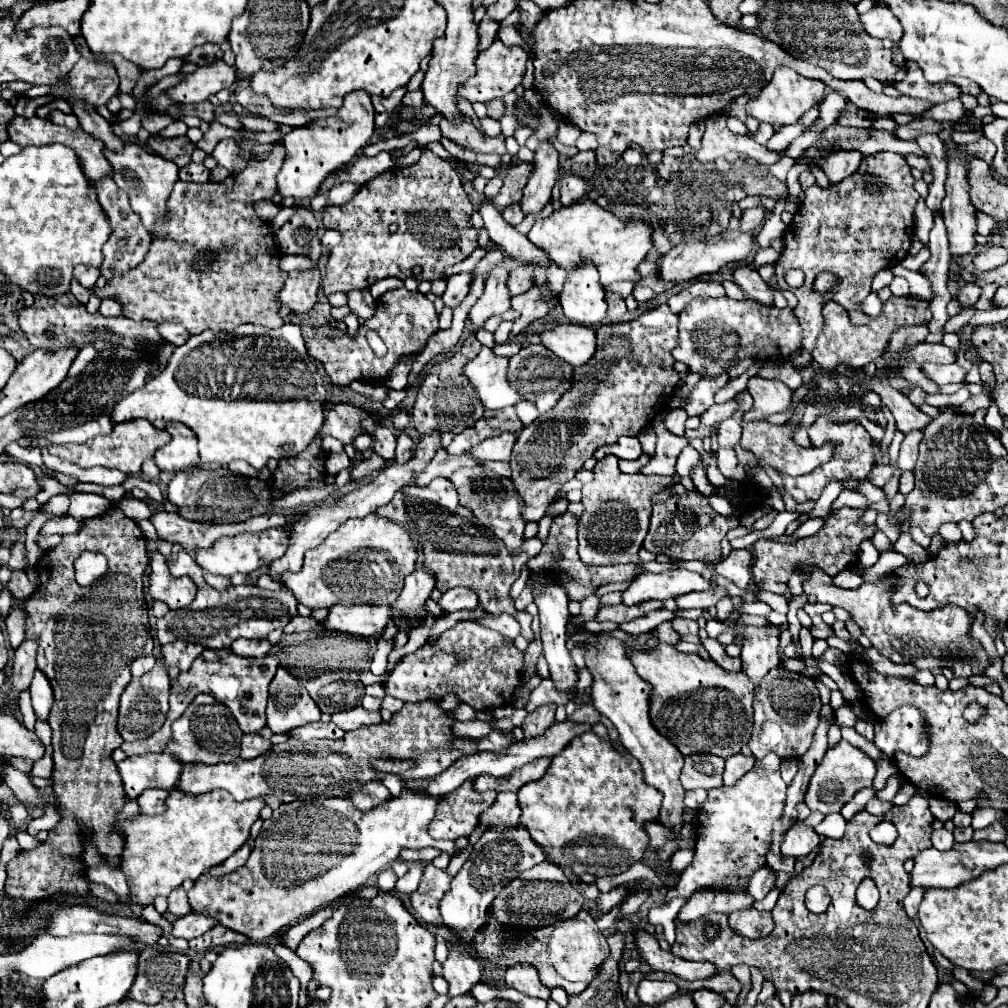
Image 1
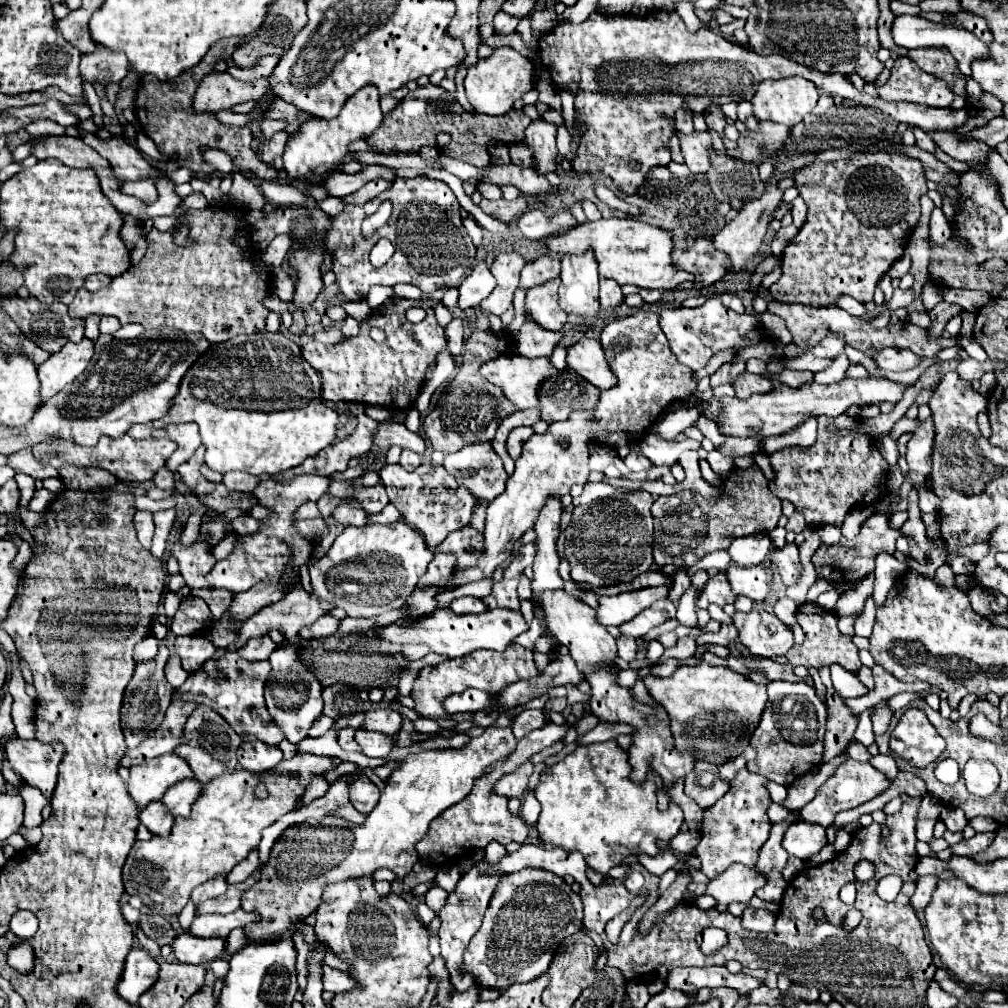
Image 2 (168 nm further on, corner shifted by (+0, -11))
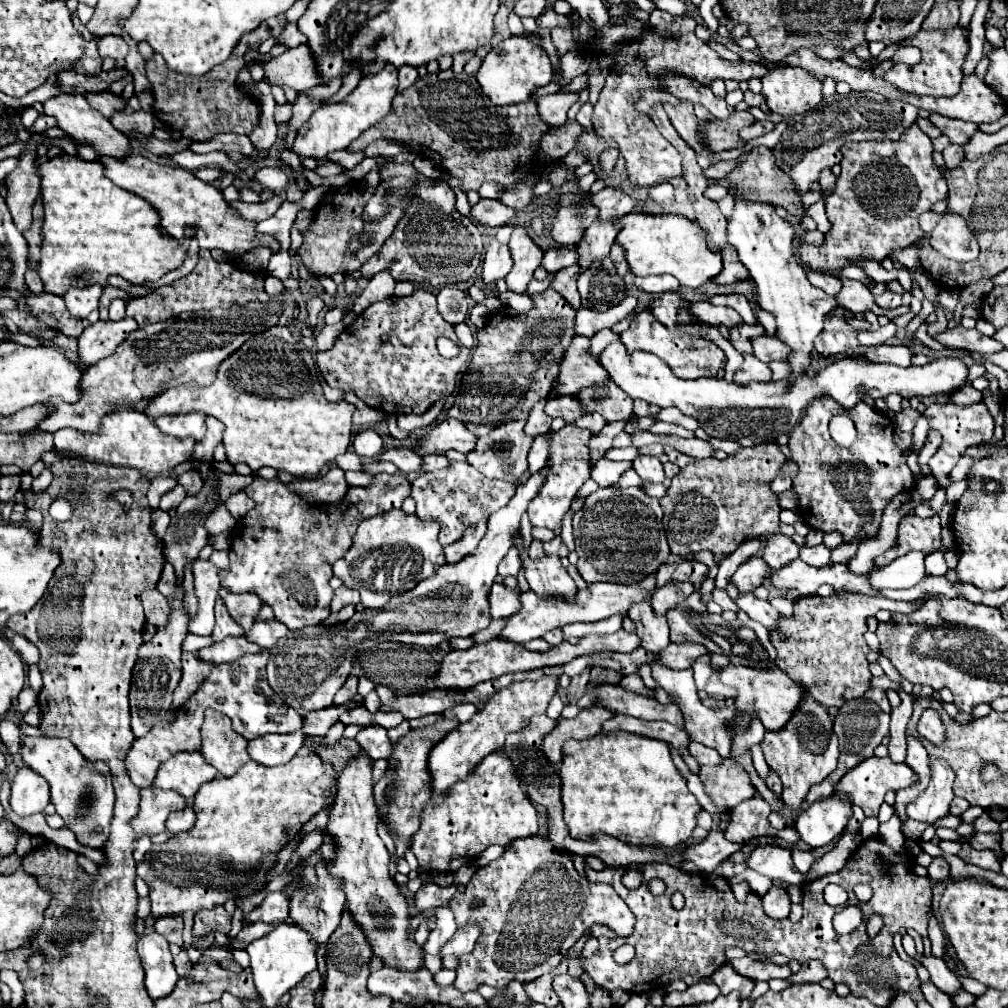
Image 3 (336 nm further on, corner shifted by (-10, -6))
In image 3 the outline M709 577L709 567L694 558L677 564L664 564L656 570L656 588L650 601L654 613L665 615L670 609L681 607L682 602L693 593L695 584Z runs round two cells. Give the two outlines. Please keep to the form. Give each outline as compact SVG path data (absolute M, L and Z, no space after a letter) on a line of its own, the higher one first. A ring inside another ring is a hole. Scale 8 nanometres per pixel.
M694 558L677 564L664 564L656 570L656 587L663 586L667 582L691 582L701 584L709 577L709 567L695 561Z
M667 582L656 587L651 593L650 601L654 613L665 615L670 609L681 607L682 602L696 590L691 582Z

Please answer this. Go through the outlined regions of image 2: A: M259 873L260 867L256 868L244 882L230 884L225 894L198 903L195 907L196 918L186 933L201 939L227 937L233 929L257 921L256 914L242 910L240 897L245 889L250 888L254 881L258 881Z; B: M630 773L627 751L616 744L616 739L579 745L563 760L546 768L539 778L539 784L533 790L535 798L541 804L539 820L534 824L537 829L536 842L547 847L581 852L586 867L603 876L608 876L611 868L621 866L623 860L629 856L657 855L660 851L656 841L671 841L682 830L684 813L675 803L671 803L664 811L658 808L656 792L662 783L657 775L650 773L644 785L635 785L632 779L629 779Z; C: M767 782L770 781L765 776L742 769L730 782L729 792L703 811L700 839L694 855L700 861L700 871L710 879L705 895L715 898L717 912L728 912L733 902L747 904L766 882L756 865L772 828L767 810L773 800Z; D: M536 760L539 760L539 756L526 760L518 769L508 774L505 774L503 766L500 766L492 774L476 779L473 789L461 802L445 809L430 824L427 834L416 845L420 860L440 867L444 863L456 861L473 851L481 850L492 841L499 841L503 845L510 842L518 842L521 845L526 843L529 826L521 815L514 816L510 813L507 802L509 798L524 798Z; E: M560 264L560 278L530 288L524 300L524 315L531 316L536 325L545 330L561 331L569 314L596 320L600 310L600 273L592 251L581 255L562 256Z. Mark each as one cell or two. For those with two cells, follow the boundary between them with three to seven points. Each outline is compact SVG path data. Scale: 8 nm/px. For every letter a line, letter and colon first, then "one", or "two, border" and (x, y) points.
A: two, border (240, 907), (232, 912), (212, 912), (196, 916)
B: one
C: two, border (755, 867), (748, 867), (743, 863), (734, 862), (710, 879)
D: two, border (504, 773), (494, 784), (493, 790), (498, 795), (503, 795), (507, 799)
E: two, border (560, 278), (557, 288), (557, 303), (568, 314)

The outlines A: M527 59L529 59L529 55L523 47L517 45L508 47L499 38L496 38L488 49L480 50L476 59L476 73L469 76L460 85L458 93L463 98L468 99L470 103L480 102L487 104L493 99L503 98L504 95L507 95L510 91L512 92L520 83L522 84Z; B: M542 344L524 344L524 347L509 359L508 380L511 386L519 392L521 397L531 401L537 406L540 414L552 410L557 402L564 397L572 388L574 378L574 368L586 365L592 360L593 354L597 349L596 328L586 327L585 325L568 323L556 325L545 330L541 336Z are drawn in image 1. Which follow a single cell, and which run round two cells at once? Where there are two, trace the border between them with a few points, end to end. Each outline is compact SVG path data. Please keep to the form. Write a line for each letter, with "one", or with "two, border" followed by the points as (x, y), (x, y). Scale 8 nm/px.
A: one
B: two, border (542, 345), (552, 350), (573, 368)

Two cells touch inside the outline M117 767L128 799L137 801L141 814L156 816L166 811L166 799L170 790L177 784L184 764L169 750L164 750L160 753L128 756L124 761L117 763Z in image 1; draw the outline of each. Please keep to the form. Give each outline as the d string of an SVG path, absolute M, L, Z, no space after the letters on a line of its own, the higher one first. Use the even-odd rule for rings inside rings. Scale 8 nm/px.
M169 750L160 753L128 756L117 763L128 799L136 800L145 790L152 788L170 791L177 784L184 767L180 758Z
M152 788L145 790L136 801L139 804L141 814L156 816L166 811L166 799L169 792L163 789Z

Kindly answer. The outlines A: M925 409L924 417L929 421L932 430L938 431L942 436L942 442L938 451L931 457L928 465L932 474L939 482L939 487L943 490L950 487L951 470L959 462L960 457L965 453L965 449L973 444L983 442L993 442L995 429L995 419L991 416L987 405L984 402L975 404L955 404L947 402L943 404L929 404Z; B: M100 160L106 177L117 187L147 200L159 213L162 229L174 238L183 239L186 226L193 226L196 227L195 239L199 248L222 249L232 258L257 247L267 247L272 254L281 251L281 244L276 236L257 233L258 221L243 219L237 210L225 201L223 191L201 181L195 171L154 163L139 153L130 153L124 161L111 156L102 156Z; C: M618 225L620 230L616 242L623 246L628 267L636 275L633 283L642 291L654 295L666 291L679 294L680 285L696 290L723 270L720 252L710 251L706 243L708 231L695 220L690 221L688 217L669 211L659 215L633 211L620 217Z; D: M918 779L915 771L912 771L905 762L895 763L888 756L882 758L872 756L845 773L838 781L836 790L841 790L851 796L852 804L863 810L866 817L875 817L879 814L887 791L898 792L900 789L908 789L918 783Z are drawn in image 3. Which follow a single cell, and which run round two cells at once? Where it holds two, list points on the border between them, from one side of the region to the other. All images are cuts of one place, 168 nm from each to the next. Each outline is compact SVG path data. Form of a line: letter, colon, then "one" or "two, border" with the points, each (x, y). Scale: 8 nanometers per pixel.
A: one
B: one
C: two, border (636, 276), (643, 277), (667, 273), (674, 276), (680, 284)
D: one

